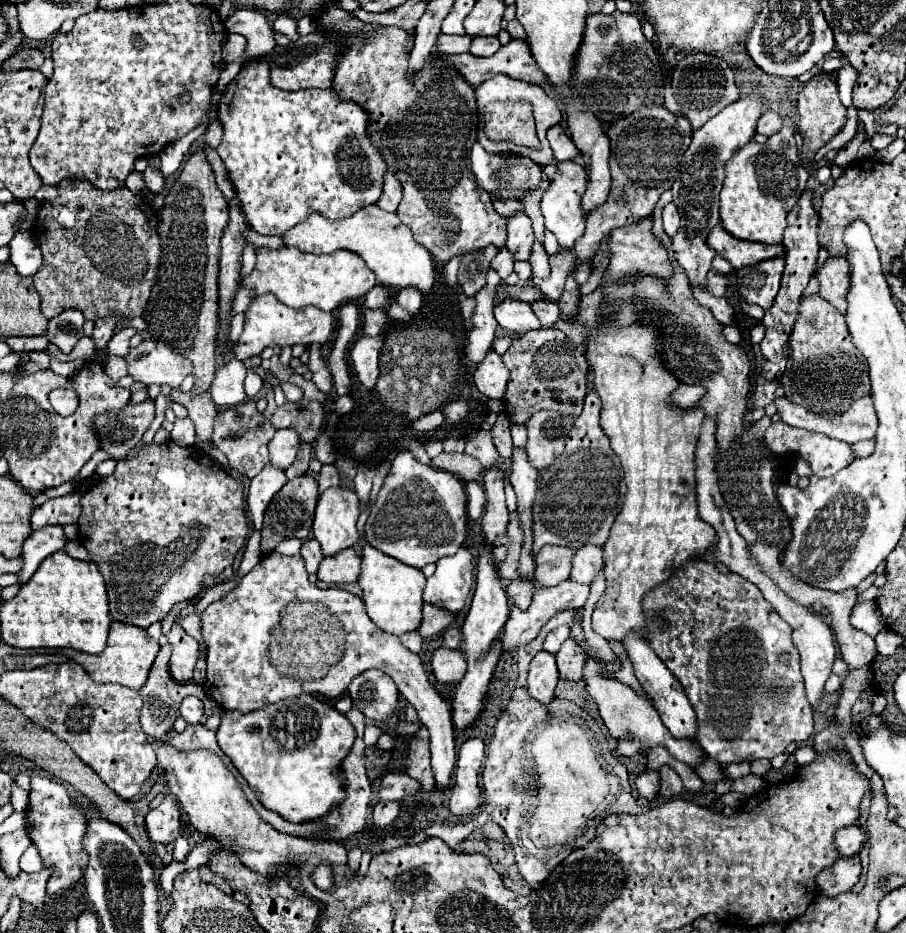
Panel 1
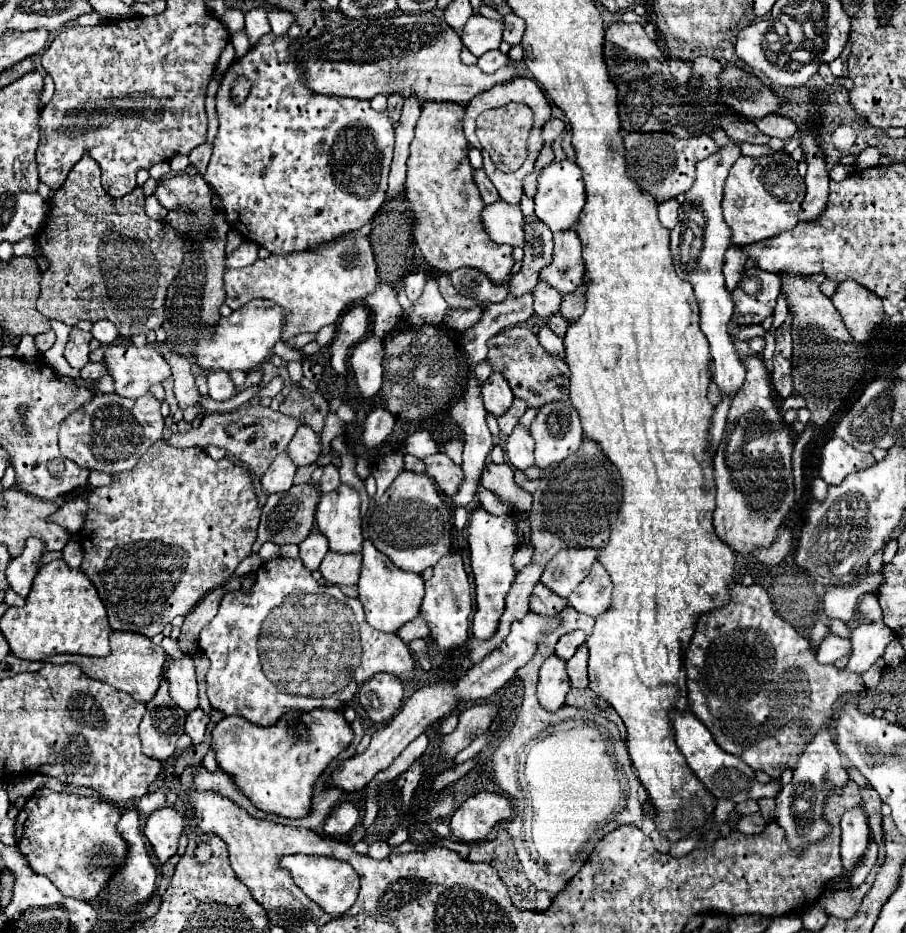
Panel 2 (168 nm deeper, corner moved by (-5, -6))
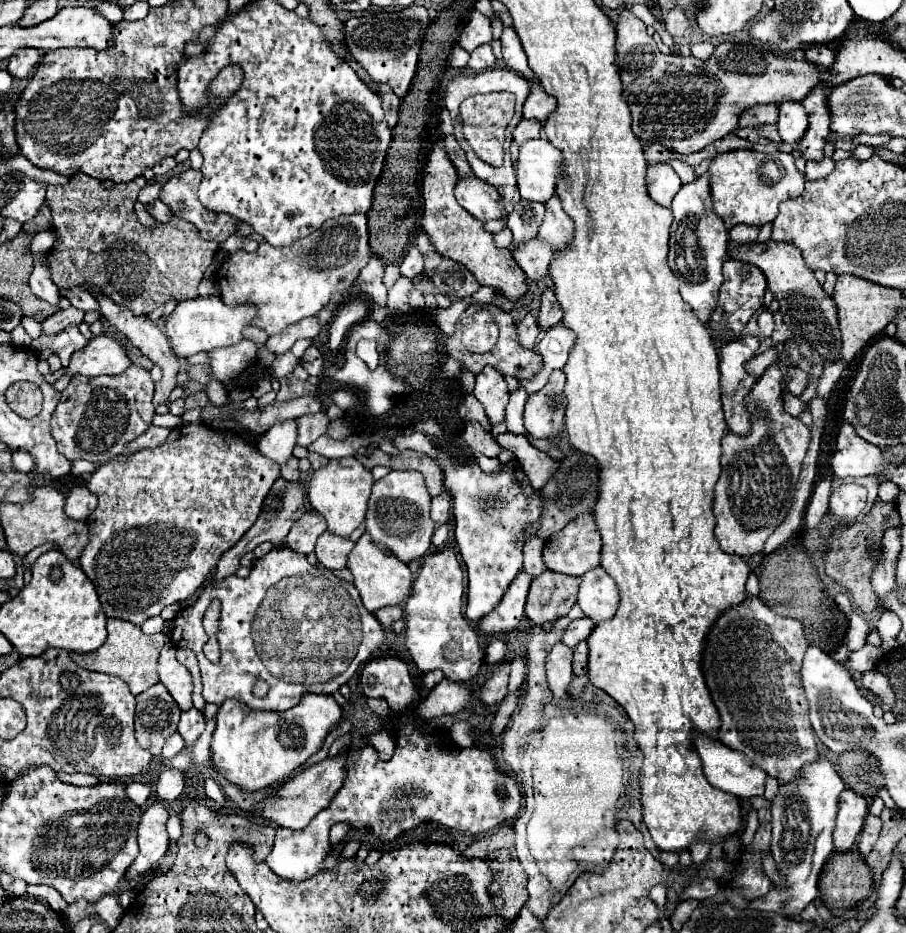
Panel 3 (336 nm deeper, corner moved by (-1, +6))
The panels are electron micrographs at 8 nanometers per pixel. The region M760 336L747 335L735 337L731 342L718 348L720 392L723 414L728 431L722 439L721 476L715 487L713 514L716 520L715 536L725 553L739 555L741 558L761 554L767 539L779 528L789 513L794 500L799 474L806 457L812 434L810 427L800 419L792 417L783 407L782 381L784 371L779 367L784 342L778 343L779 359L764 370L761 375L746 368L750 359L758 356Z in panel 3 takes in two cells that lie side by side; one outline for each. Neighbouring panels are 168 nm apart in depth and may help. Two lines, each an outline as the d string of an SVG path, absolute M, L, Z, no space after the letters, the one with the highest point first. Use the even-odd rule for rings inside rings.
M747 335L745 337L738 336L731 342L727 342L721 346L721 348L718 348L720 392L725 422L731 433L741 437L747 436L751 431L750 415L749 412L746 411L744 400L755 386L756 381L759 381L760 375L750 372L746 366L750 359L754 359L758 356L757 349L759 349L760 338L760 336L755 335Z
M784 342L778 343L779 359L760 375L759 381L747 394L744 400L746 411L749 412L751 431L747 436L739 436L727 431L722 439L721 476L715 487L713 514L716 520L715 536L725 553L739 555L741 558L761 554L767 539L779 528L789 513L794 500L799 474L806 457L812 434L810 427L800 419L792 417L783 407L782 381L784 371L779 367Z

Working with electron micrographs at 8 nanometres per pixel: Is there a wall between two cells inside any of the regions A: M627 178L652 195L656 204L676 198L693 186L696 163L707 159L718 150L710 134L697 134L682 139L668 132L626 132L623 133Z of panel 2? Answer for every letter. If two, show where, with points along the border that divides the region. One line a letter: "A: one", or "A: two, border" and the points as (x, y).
A: one

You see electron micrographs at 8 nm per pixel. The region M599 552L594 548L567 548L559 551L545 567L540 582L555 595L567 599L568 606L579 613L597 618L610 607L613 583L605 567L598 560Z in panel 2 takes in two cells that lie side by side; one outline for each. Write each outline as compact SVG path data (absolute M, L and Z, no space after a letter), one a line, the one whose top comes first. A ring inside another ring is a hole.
M567 548L559 551L545 567L540 582L562 599L568 599L598 560L594 548Z
M597 560L585 579L569 595L568 606L579 613L590 615L591 618L597 618L610 607L612 590L613 583L610 575Z

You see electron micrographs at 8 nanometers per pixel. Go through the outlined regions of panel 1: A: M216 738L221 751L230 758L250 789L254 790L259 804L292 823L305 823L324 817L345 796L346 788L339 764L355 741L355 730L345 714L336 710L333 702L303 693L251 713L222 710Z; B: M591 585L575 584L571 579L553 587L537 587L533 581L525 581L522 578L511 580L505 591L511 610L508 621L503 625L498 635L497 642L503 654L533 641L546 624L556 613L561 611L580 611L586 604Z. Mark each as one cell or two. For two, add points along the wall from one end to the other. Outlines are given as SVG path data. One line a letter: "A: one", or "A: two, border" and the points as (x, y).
A: one
B: two, border (538, 587), (533, 592), (529, 604), (524, 609), (516, 605), (511, 606)

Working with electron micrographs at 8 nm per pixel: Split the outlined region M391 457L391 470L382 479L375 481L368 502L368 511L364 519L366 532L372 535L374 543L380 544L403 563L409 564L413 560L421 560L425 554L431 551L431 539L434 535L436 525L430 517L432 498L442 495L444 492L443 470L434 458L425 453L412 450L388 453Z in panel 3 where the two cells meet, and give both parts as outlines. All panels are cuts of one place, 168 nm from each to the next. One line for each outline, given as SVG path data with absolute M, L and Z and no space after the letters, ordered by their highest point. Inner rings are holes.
M412 450L388 453L391 457L391 470L412 470L423 475L429 496L435 498L444 492L443 470L434 458Z
M392 470L373 484L364 519L366 532L372 535L374 543L380 544L391 554L395 554L395 557L403 563L409 564L413 560L421 560L432 549L431 539L436 529L430 517L431 502L432 497L429 496L423 475L412 470Z

